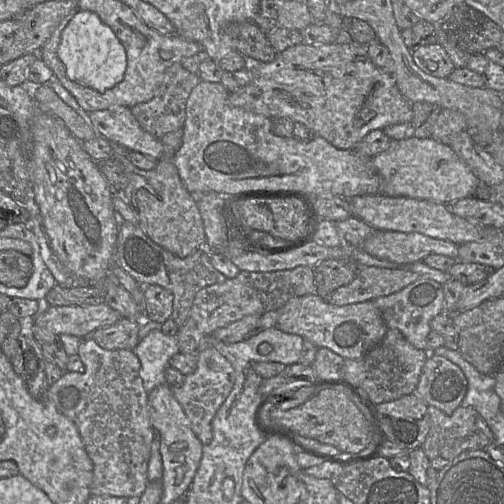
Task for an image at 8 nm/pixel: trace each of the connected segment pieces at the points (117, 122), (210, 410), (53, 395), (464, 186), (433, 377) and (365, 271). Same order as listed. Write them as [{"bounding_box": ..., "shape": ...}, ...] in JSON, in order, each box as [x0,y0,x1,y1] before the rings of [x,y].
[{"bounding_box":[88,107,162,160],"shape":[[[129,107],[92,111],[88,118],[98,134],[110,142],[157,160],[162,157],[161,140],[142,129]]]},{"bounding_box":[172,344,235,445],"shape":[[[204,344],[197,352],[195,371],[185,376],[180,386],[173,386],[172,392],[188,417],[191,428],[203,445],[212,441],[212,420],[230,394],[235,382],[235,370],[231,363],[212,345]]]},{"bounding_box":[45,338,156,497],"shape":[[[83,338],[77,353],[85,371],[64,371],[58,381],[47,387],[45,397],[55,408],[75,423],[85,450],[93,463],[90,493],[94,496],[140,497],[148,482],[151,444],[156,437],[148,411],[148,393],[140,377],[140,361],[133,350],[106,350],[92,339]]]},{"bounding_box":[372,137,481,205],"shape":[[[431,137],[393,141],[384,152],[372,158],[380,177],[380,191],[389,197],[408,197],[450,205],[473,195],[481,184],[468,165],[451,149]]]},{"bounding_box":[415,356,468,415],"shape":[[[443,356],[427,358],[415,393],[428,405],[451,415],[462,403],[468,380],[459,366]]]},{"bounding_box":[327,267,419,306],"shape":[[[359,267],[355,279],[335,290],[327,301],[344,306],[374,300],[398,292],[419,278],[419,274],[401,268]]]}]

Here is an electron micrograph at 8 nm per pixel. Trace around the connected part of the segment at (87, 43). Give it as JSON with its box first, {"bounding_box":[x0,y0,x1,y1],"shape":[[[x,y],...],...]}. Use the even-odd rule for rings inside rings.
{"bounding_box":[57,10,127,92],"shape":[[[82,10],[74,16],[62,32],[57,52],[70,80],[98,92],[105,92],[124,78],[127,68],[125,48],[112,29],[94,12]]]}

